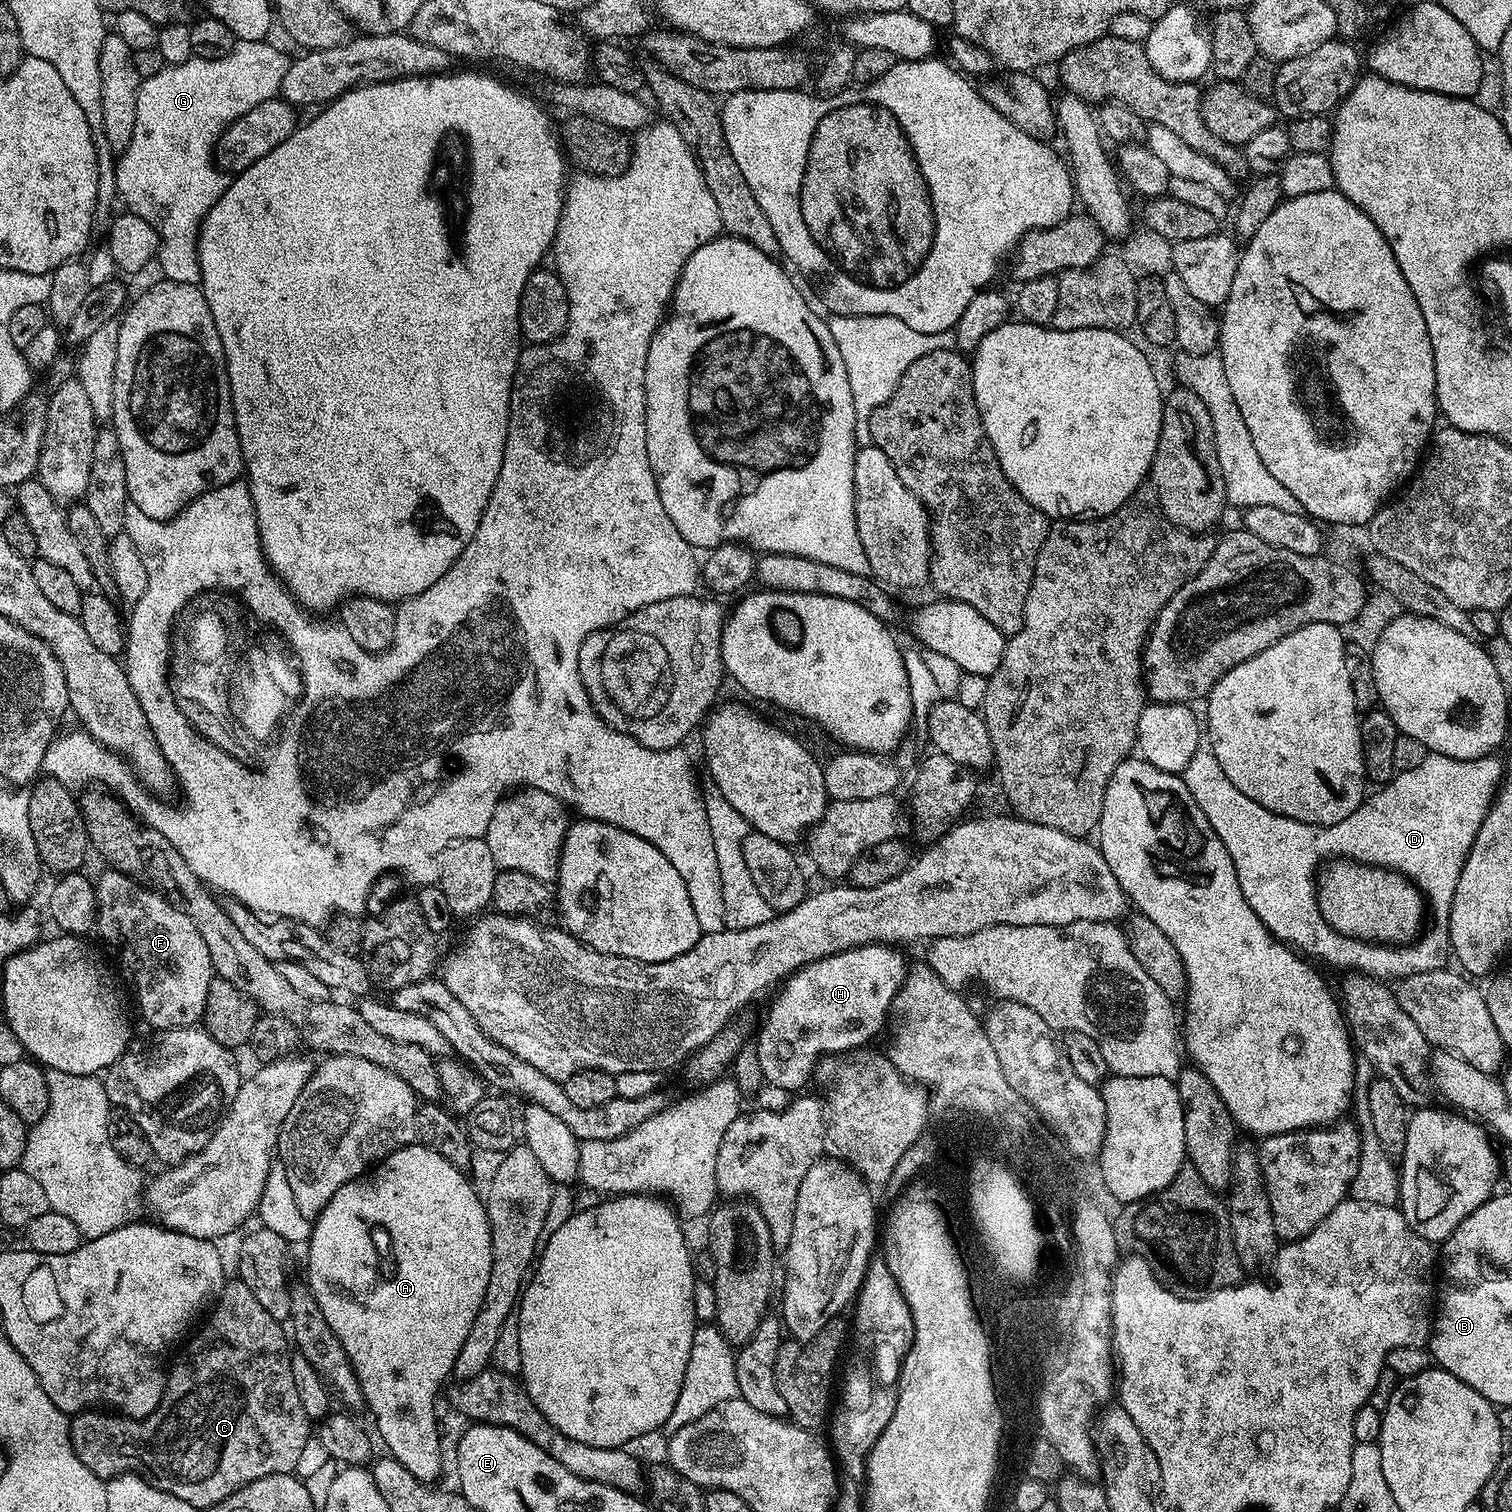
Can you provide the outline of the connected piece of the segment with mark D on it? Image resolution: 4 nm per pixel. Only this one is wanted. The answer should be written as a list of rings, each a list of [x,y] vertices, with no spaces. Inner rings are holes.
[[[1211,750],[1193,751],[1182,773],[1194,802],[1204,811],[1216,837],[1224,844],[1232,859],[1236,884],[1243,889],[1244,901],[1272,936],[1283,943],[1312,948],[1312,952],[1324,952],[1324,956],[1332,956],[1335,960],[1360,960],[1362,966],[1374,970],[1377,978],[1403,978],[1441,967],[1440,952],[1449,951],[1449,910],[1461,866],[1488,812],[1488,805],[1494,799],[1488,784],[1474,788],[1438,788],[1434,784],[1434,774],[1436,764],[1432,762],[1430,754],[1422,766],[1396,772],[1391,780],[1371,793],[1376,800],[1376,816],[1384,812],[1384,820],[1388,820],[1388,828],[1384,828],[1384,832],[1376,832],[1376,844],[1380,844],[1376,852],[1380,852],[1380,860],[1384,860],[1384,852],[1388,852],[1388,864],[1399,865],[1421,883],[1430,885],[1429,896],[1432,896],[1436,911],[1436,927],[1428,932],[1427,939],[1416,945],[1408,945],[1405,951],[1375,948],[1371,952],[1344,944],[1344,940],[1336,940],[1336,936],[1328,936],[1328,932],[1320,928],[1320,920],[1316,920],[1316,912],[1312,908],[1306,878],[1308,870],[1314,867],[1312,856],[1316,856],[1316,848],[1324,852],[1324,848],[1328,848],[1328,840],[1336,840],[1336,836],[1320,836],[1320,844],[1316,844],[1316,826],[1303,824],[1301,820],[1292,820],[1288,816],[1279,816],[1277,812],[1246,798],[1246,794],[1242,794],[1242,790],[1238,790],[1238,786],[1226,778],[1224,767]]]

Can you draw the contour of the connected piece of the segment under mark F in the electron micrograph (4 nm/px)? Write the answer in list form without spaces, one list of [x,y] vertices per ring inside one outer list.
[[[116,873],[104,876],[94,894],[100,897],[95,927],[100,927],[108,942],[124,940],[124,960],[132,964],[132,980],[140,988],[140,1004],[144,1004],[148,1020],[152,1024],[173,1024],[175,1028],[199,1025],[208,1010],[208,994],[214,979],[211,967],[196,968],[194,964],[194,948],[207,949],[205,939],[196,936],[196,928],[176,908],[168,908],[164,900]]]

